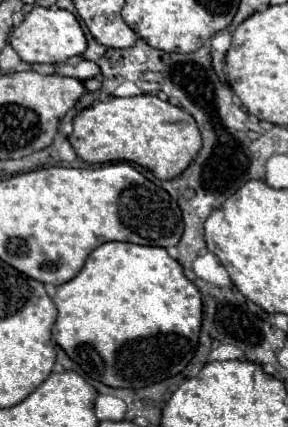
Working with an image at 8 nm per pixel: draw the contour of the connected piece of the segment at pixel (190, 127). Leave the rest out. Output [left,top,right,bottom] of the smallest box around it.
[68,95,202,179]

